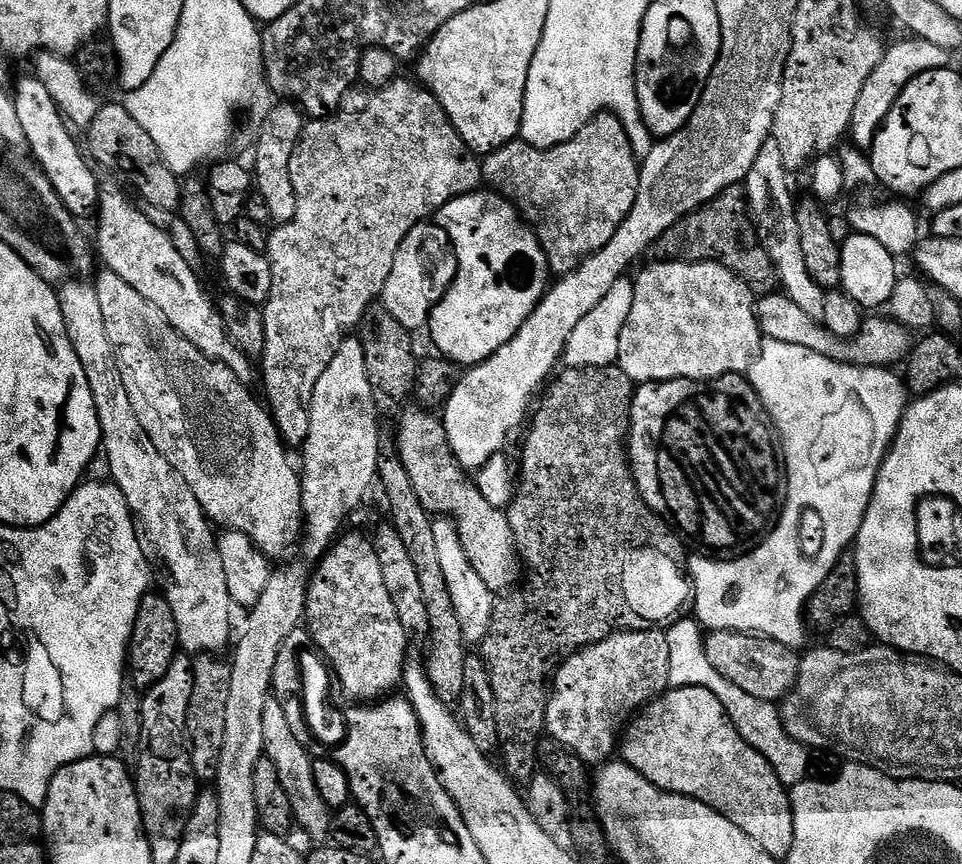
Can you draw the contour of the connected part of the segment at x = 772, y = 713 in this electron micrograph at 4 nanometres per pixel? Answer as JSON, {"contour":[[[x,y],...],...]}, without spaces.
{"contour":[[[692,618],[682,619],[677,619],[671,625],[673,628],[667,629],[666,632],[670,646],[669,689],[701,688],[710,690],[710,694],[714,694],[714,698],[718,698],[718,702],[722,702],[722,706],[726,710],[730,722],[734,722],[738,734],[742,734],[742,738],[746,742],[750,742],[750,746],[754,746],[754,750],[758,750],[758,754],[762,754],[762,758],[766,758],[766,762],[770,762],[774,774],[778,774],[778,778],[783,782],[785,788],[790,790],[794,785],[809,779],[809,749],[799,744],[794,738],[790,738],[790,734],[785,730],[784,723],[780,718],[777,705],[754,698],[754,694],[746,694],[746,690],[738,690],[738,686],[734,686],[734,682],[726,682],[726,678],[722,678],[722,674],[718,674],[714,670],[714,666],[710,666],[709,659],[706,658],[701,625]]]}

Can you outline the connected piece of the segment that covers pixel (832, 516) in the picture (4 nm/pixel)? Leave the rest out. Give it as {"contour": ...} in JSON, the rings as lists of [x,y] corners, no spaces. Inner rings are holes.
{"contour":[[[764,340],[760,351],[756,353],[752,367],[746,373],[746,379],[752,389],[760,396],[764,404],[764,411],[775,431],[778,433],[779,443],[782,445],[782,466],[785,473],[785,505],[781,511],[780,519],[776,527],[769,532],[764,541],[749,552],[747,556],[737,556],[734,560],[713,560],[711,558],[692,558],[686,566],[686,576],[691,583],[691,591],[694,593],[696,602],[695,619],[705,629],[713,632],[751,632],[758,636],[767,636],[768,639],[778,642],[782,646],[793,650],[805,647],[804,628],[806,629],[806,609],[810,594],[826,578],[826,574],[836,564],[836,560],[855,541],[860,533],[856,514],[836,510],[836,488],[856,488],[856,476],[844,476],[838,482],[826,484],[820,482],[820,458],[810,458],[810,444],[808,438],[802,438],[802,422],[808,420],[816,412],[828,412],[830,404],[838,402],[838,390],[850,390],[858,402],[858,394],[862,394],[862,402],[870,406],[870,422],[874,430],[886,431],[895,434],[904,417],[905,401],[900,401],[906,396],[903,387],[895,388],[888,381],[890,375],[887,368],[862,368],[859,369],[857,380],[845,379],[842,383],[840,376],[848,376],[854,372],[853,365],[840,364],[837,360],[826,358],[822,354],[814,354],[814,350],[806,350],[802,346],[786,346],[786,342],[774,342]],[[800,515],[814,515],[814,530],[812,527],[800,527]]]}

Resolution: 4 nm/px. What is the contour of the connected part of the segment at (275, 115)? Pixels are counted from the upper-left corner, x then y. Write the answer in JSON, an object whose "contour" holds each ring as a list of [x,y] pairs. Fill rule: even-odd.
{"contour":[[[280,102],[277,105],[263,117],[264,129],[256,140],[256,157],[250,163],[250,171],[254,177],[254,191],[262,194],[270,209],[272,224],[279,226],[290,222],[298,210],[298,194],[294,194],[294,182],[290,179],[290,158],[294,158],[294,146],[298,146],[304,133],[306,117],[295,104]]]}

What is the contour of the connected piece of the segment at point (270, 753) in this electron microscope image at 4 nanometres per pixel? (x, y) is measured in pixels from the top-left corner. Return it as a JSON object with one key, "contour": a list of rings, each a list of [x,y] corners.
{"contour":[[[269,698],[262,713],[262,742],[264,755],[274,762],[274,770],[278,770],[278,778],[286,789],[286,798],[290,798],[292,814],[297,825],[300,824],[312,836],[327,837],[330,832],[330,809],[322,802],[322,794],[318,794],[318,786],[314,786],[313,756],[294,739],[290,726],[286,723],[286,713],[274,698]]]}

